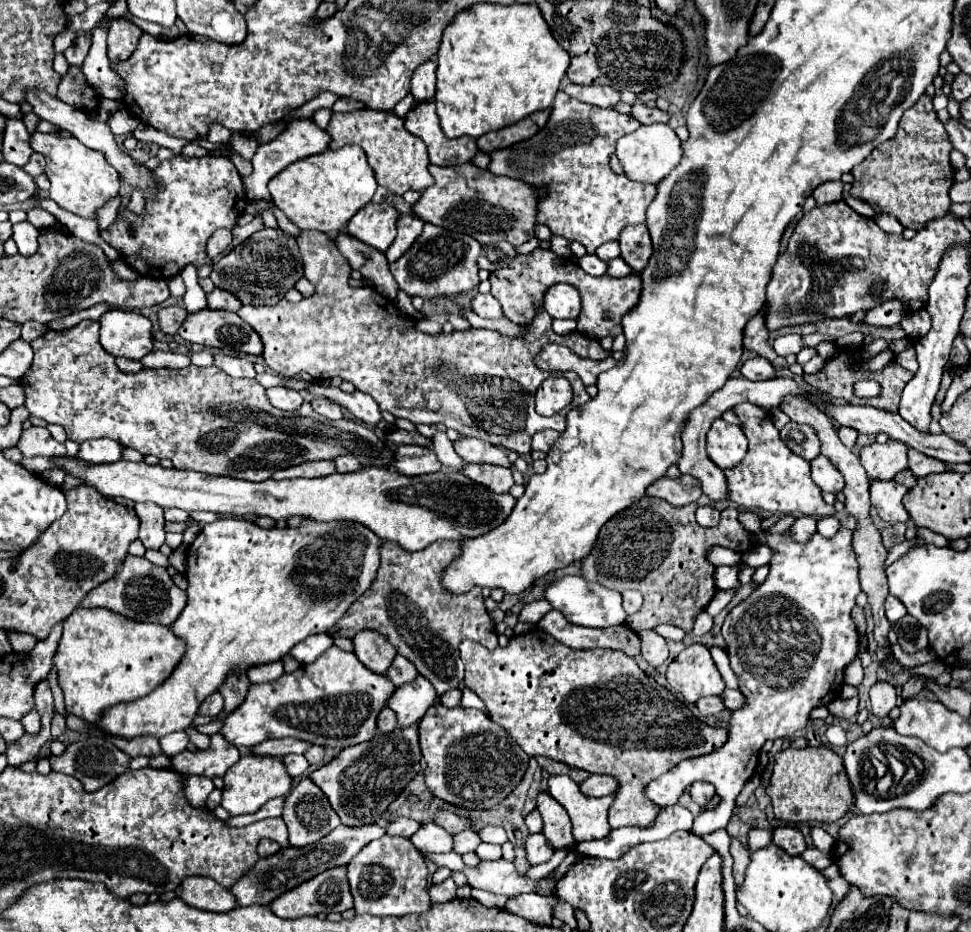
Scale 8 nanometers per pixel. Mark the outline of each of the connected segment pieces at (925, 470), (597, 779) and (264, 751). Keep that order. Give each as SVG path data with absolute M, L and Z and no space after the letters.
M909 447L909 469L915 473L915 477L925 477L929 473L945 473L945 471L951 471L939 459L921 455L919 451L913 451L911 447Z
M589 775L589 779L585 783L581 783L581 791L585 791L585 795L589 795L589 797L613 795L613 791L617 791L617 789L619 789L619 783L611 775Z
M271 739L269 743L261 743L261 747L251 747L249 753L259 755L271 755L271 757L285 757L289 753L303 755L313 743L301 741L301 739Z

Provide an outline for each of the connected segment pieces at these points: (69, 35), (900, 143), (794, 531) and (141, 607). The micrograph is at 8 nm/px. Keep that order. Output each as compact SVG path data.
M63 29L63 31L55 37L55 53L63 53L69 45L73 45L73 37L77 37L73 29Z
M923 95L905 111L895 137L881 143L865 163L851 171L855 177L851 195L867 201L875 213L895 215L903 227L921 229L925 223L949 213L949 189L955 183L955 169L951 167L949 153L951 143L945 135L945 127L937 119L931 99Z
M797 517L789 531L795 541L807 541L815 531L815 523L817 523L815 517Z
M127 555L121 569L117 571L117 575L107 579L93 591L89 591L89 595L85 597L85 603L81 603L81 607L105 607L105 609L113 609L129 619L135 619L135 621L171 625L183 611L185 603L187 603L187 593L173 583L173 579L169 577L165 567L153 565L145 557Z

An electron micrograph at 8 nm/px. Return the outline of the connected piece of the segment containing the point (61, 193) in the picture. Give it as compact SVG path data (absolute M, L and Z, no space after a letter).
M41 133L31 135L31 149L45 157L45 175L51 181L49 197L63 209L77 213L87 219L95 219L95 209L99 209L111 195L119 191L119 173L107 163L101 151L85 147L75 137L61 137L61 133Z

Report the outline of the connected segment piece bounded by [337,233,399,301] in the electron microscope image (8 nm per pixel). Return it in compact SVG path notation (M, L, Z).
M349 233L337 235L337 249L353 269L361 271L363 277L375 283L377 293L381 293L385 299L391 299L391 301L397 297L399 287L393 275L389 275L389 267L387 267L389 263L381 251L377 251L375 247L369 247L367 243L355 239Z

